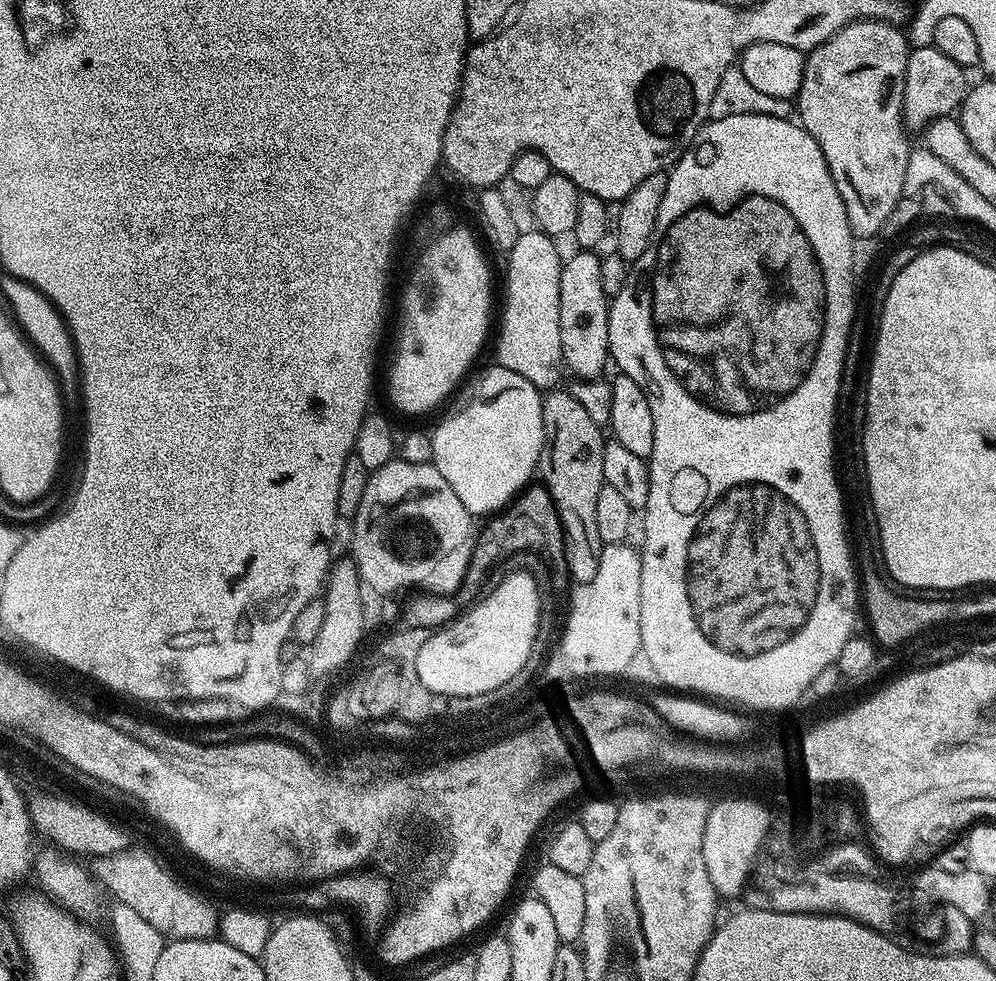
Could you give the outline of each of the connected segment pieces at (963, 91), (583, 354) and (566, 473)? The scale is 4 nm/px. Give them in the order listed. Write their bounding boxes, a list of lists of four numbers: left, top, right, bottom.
[[904,46,970,130],[558,250,610,380],[538,390,606,580]]

